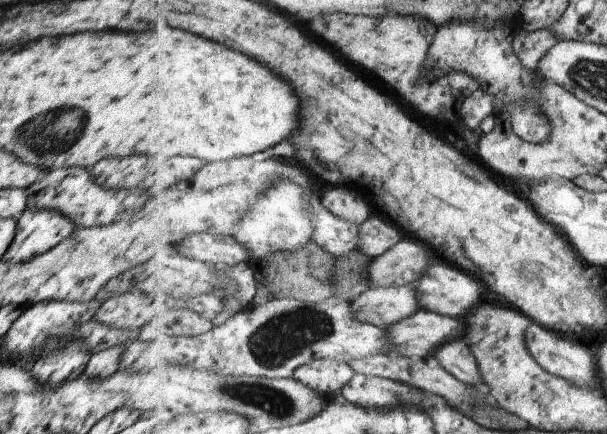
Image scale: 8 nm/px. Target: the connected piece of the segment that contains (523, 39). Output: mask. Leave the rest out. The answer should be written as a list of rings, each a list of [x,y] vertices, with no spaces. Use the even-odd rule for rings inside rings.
[[[520,29],[514,39],[514,51],[519,53],[523,65],[531,71],[537,71],[539,61],[547,55],[551,47],[559,42],[553,31],[541,29],[535,32],[527,32]]]

